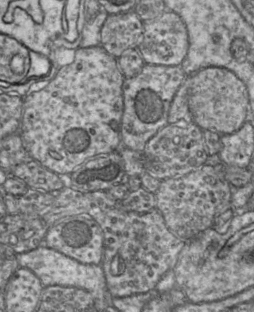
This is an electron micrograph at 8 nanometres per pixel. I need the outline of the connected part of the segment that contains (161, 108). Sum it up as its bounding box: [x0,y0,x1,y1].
[121,64,185,153]

